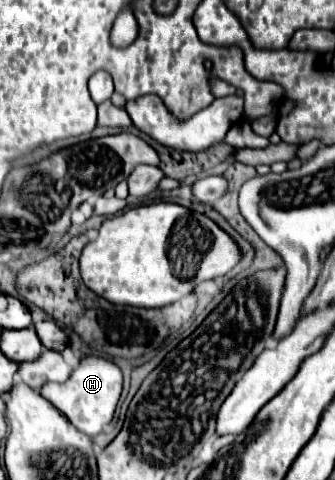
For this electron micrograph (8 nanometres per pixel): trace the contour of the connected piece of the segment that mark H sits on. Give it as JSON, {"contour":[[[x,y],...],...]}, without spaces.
{"contour":[[[85,356],[81,358],[79,366],[73,370],[73,374],[65,382],[45,384],[41,388],[41,394],[55,408],[59,408],[77,430],[81,430],[87,436],[97,436],[103,430],[103,426],[107,426],[113,420],[113,414],[121,396],[121,386],[123,386],[123,376],[119,366],[99,356]]]}

